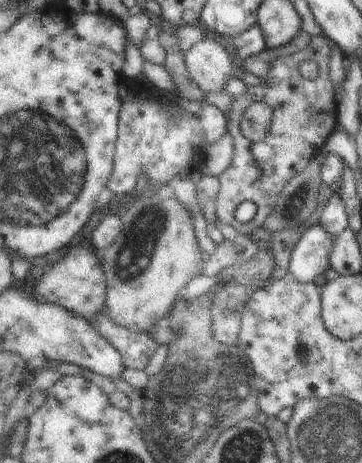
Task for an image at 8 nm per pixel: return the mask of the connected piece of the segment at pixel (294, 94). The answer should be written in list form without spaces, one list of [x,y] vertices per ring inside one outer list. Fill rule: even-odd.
[[[325,35],[314,37],[314,41],[311,43],[311,46],[308,48],[305,55],[302,55],[302,57],[298,55],[292,55],[292,56],[283,57],[282,59],[277,59],[276,62],[274,63],[273,70],[271,70],[271,72],[269,72],[269,74],[265,77],[266,80],[265,85],[261,85],[261,87],[249,88],[249,90],[247,90],[247,94],[239,95],[236,97],[236,103],[234,104],[234,109],[228,115],[228,117],[230,118],[229,131],[231,131],[236,138],[236,153],[231,168],[229,168],[229,170],[225,172],[223,176],[220,176],[220,179],[222,180],[222,191],[218,200],[218,215],[223,223],[231,225],[233,228],[235,228],[235,230],[237,230],[241,234],[245,234],[246,236],[252,237],[254,232],[263,227],[264,224],[267,222],[267,219],[271,216],[271,214],[275,212],[276,206],[278,205],[278,202],[282,197],[283,191],[289,186],[289,183],[296,176],[299,176],[299,174],[301,174],[301,172],[307,169],[308,166],[310,165],[310,160],[308,160],[307,162],[299,162],[299,156],[301,156],[301,154],[299,154],[301,150],[297,148],[297,142],[299,142],[299,138],[308,138],[312,142],[313,149],[317,150],[321,146],[321,143],[328,140],[330,136],[337,130],[337,126],[339,125],[340,122],[339,118],[340,114],[339,114],[339,101],[337,98],[336,86],[331,76],[331,52],[333,52],[332,43],[333,43],[332,40]],[[304,56],[306,56],[307,60],[309,61],[317,61],[319,63],[320,66],[319,80],[314,81],[305,78],[305,75],[302,73],[302,68],[299,67],[300,59],[303,58]],[[252,103],[267,103],[270,104],[276,110],[276,117],[274,118],[274,125],[272,128],[272,132],[270,133],[269,136],[267,136],[265,140],[262,140],[261,142],[258,143],[256,143],[254,140],[251,140],[251,138],[243,136],[242,132],[242,120],[244,119],[247,109],[252,105]],[[247,200],[256,203],[257,206],[259,206],[259,211],[257,212],[257,215],[251,222],[241,223],[237,221],[237,210],[239,210],[239,208],[241,208],[241,204],[245,204]]]

